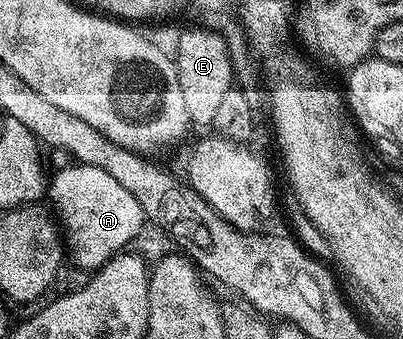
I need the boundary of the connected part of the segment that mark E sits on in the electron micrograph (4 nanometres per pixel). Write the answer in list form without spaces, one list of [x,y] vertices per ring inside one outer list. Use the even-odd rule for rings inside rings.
[[[193,26],[190,27],[190,32],[185,32],[181,37],[177,40],[177,56],[175,52],[175,63],[177,66],[177,77],[179,78],[179,90],[183,90],[183,106],[187,106],[187,114],[189,115],[189,123],[190,125],[196,126],[197,124],[201,128],[208,129],[210,125],[212,125],[213,119],[215,118],[215,113],[219,111],[219,105],[223,103],[223,94],[227,94],[229,89],[234,87],[235,79],[233,72],[233,64],[230,60],[229,49],[227,47],[226,41],[222,39],[218,33],[210,30],[206,30],[201,26]]]

